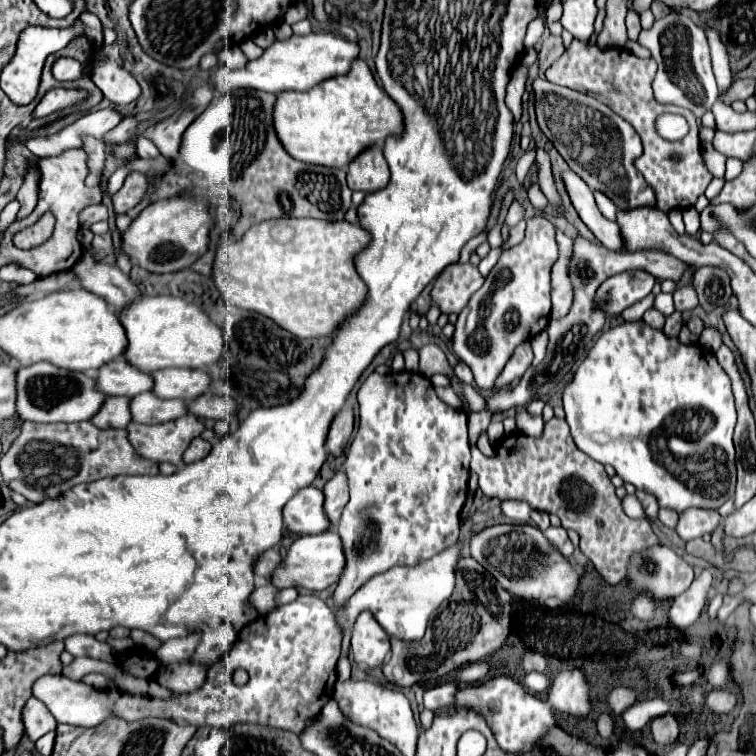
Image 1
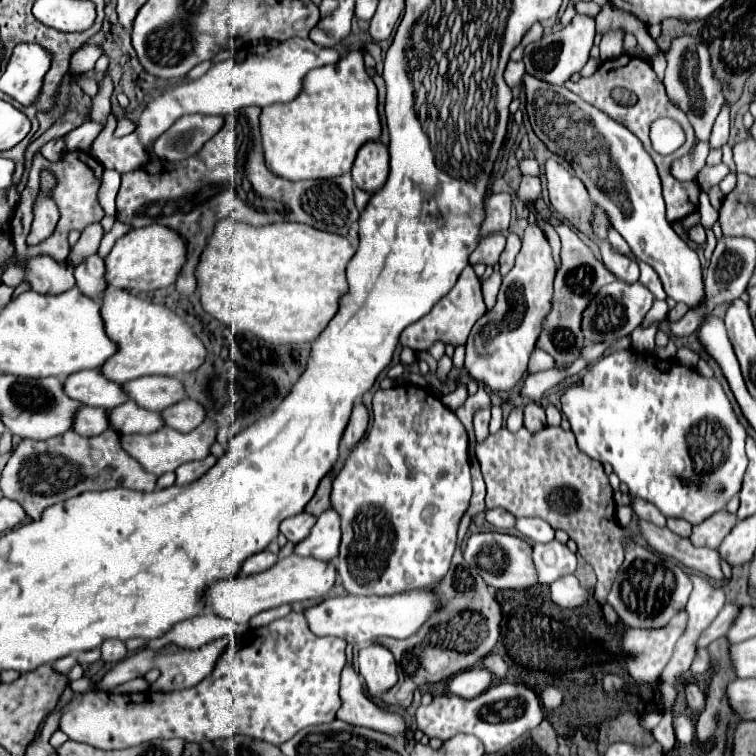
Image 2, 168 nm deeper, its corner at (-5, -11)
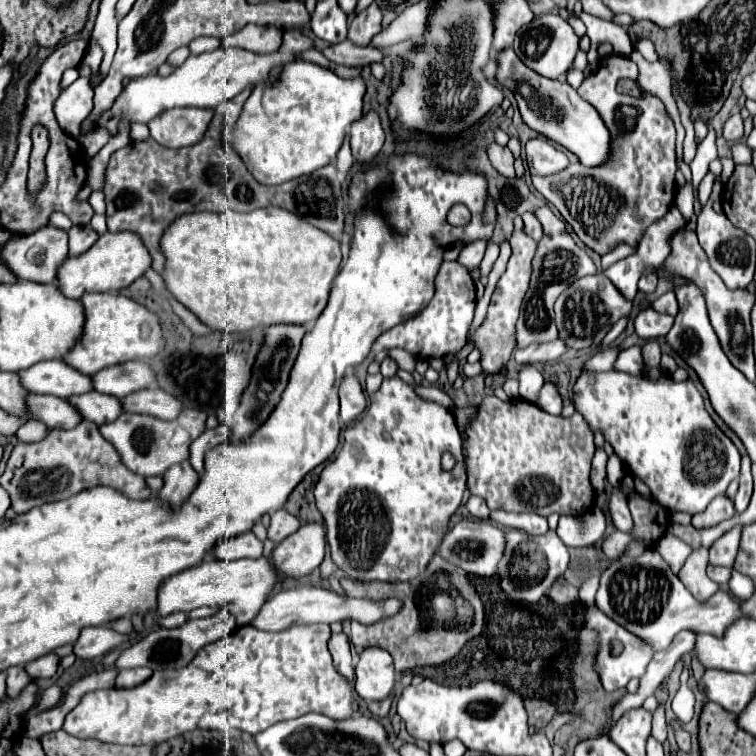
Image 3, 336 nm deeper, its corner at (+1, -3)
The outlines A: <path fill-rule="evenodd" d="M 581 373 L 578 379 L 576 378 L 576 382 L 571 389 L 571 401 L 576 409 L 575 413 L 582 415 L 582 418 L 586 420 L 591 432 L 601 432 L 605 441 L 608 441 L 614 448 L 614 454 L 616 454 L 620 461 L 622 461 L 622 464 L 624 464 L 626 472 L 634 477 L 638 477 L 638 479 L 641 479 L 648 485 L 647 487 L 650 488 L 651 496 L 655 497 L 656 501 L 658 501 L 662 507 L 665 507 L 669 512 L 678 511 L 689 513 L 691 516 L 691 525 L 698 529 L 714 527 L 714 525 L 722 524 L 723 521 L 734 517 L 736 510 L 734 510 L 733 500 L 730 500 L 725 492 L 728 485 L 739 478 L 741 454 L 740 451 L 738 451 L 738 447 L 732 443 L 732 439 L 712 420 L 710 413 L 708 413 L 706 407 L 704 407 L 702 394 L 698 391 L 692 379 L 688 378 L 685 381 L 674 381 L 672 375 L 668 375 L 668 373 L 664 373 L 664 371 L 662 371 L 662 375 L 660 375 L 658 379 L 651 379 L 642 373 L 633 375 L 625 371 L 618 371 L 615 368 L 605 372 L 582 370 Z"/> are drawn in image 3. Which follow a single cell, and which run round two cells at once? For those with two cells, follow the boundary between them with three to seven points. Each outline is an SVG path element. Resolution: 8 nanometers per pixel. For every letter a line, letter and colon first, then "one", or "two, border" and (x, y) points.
A: two, border (724, 494), (716, 496), (703, 510), (691, 516)

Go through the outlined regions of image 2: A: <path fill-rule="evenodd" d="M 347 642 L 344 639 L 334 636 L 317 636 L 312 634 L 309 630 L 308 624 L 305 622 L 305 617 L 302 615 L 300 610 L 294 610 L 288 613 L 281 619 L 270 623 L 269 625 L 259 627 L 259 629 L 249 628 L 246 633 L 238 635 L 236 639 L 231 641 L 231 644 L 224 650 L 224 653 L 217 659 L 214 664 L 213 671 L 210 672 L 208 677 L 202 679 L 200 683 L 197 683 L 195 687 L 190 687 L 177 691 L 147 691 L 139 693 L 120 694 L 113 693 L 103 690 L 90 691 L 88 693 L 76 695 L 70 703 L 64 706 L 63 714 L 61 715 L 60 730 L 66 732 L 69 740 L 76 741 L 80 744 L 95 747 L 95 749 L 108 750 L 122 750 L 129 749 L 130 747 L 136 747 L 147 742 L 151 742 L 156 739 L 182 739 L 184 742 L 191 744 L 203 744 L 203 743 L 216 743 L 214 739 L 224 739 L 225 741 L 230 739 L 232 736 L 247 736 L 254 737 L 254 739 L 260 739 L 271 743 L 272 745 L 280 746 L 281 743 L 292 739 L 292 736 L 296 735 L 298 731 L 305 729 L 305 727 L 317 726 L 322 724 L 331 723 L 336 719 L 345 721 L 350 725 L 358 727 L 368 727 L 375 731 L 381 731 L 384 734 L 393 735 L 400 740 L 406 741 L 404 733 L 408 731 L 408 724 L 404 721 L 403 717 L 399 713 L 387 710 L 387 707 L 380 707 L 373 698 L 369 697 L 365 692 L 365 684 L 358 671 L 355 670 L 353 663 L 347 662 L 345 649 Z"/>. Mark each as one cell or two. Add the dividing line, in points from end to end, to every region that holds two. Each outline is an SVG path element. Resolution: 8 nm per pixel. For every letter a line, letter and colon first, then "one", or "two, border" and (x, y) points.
A: two, border (347, 662), (339, 674), (338, 693), (342, 702), (336, 711), (337, 718)

